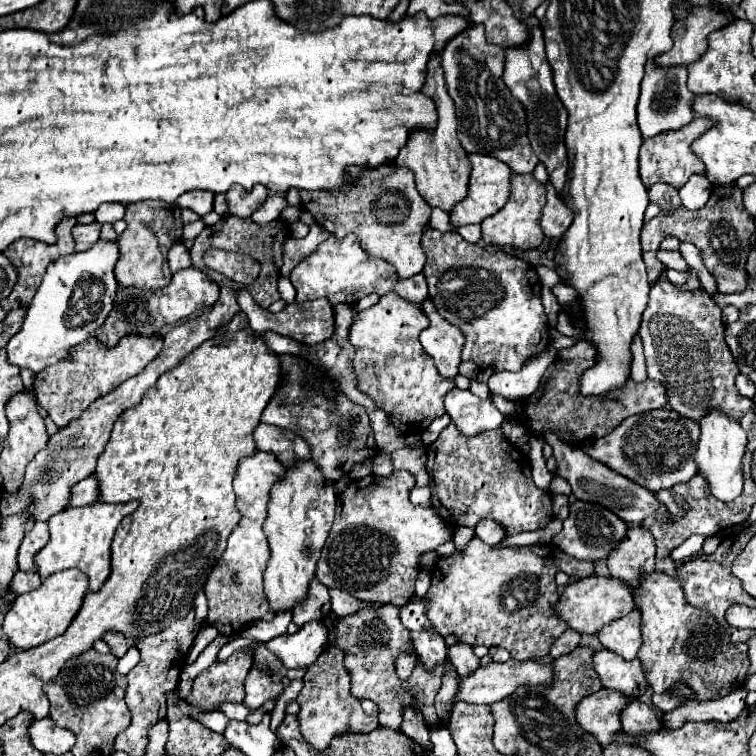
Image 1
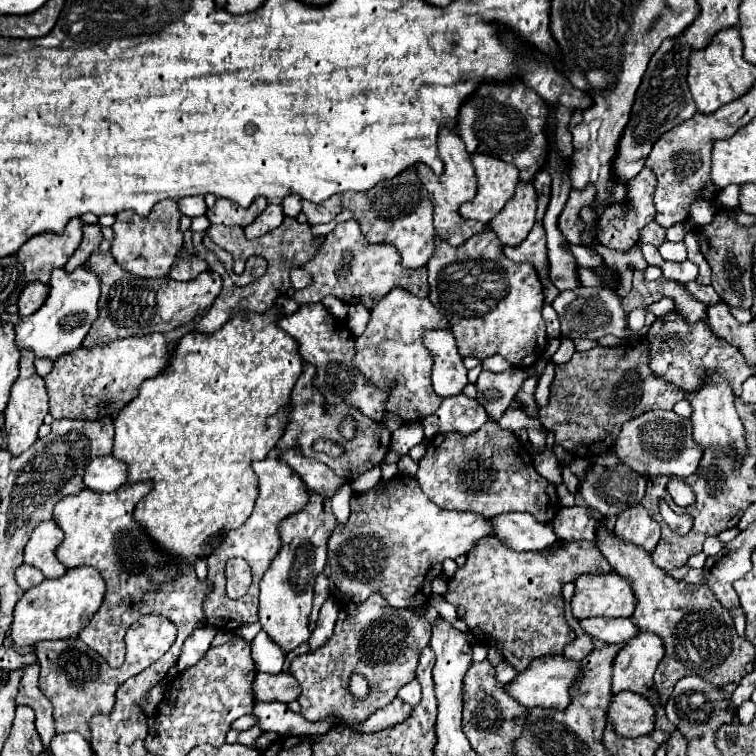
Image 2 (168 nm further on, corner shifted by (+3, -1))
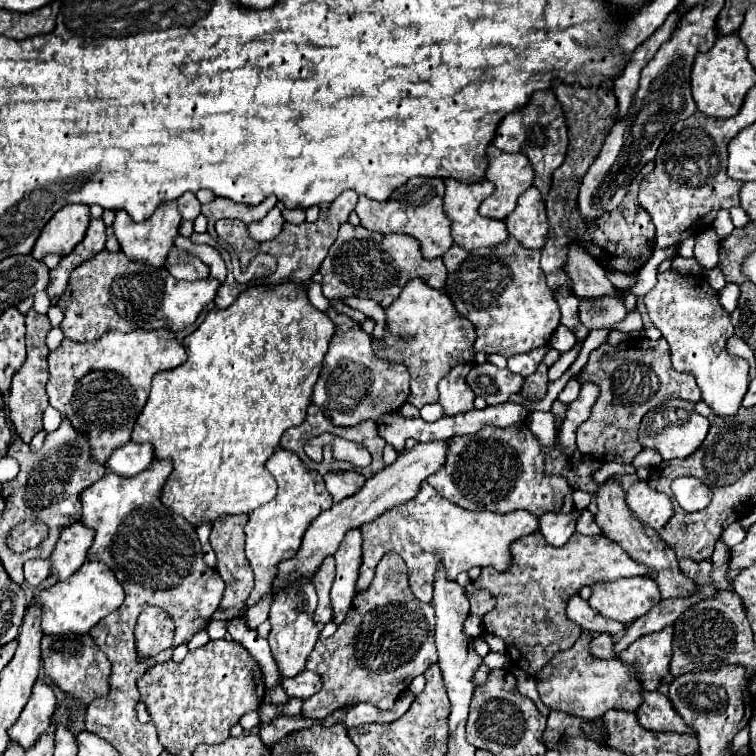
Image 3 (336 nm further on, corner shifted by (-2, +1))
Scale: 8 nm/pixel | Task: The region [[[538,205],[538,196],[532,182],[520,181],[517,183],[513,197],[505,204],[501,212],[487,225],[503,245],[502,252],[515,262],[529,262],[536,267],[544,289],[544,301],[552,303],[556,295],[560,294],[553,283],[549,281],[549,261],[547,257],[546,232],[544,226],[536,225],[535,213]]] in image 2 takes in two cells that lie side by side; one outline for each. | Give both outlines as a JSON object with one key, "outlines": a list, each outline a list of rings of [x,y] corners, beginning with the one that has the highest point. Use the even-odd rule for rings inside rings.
{"outlines":[[[[532,182],[517,183],[513,197],[505,204],[501,212],[487,225],[499,239],[500,244],[520,245],[535,222],[538,196]]],[[[533,225],[527,238],[517,246],[504,245],[502,252],[508,258],[515,262],[529,262],[536,267],[537,273],[541,279],[544,289],[544,301],[552,303],[556,295],[560,294],[553,283],[549,281],[549,261],[547,257],[546,232],[544,226]]]]}

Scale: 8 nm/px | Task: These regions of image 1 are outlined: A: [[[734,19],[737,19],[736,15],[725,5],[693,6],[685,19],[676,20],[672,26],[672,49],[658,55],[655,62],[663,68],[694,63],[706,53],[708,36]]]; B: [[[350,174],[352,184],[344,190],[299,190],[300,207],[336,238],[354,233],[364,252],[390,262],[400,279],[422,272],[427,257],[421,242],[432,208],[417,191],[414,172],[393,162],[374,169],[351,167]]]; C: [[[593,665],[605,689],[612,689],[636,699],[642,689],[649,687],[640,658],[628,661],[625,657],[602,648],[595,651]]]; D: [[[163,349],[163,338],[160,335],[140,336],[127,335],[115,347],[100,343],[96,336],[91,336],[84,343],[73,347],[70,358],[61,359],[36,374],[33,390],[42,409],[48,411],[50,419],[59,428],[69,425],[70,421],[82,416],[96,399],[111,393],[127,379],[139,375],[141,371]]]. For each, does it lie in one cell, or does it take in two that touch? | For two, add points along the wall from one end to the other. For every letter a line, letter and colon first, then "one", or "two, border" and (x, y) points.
A: one
B: one
C: one
D: one

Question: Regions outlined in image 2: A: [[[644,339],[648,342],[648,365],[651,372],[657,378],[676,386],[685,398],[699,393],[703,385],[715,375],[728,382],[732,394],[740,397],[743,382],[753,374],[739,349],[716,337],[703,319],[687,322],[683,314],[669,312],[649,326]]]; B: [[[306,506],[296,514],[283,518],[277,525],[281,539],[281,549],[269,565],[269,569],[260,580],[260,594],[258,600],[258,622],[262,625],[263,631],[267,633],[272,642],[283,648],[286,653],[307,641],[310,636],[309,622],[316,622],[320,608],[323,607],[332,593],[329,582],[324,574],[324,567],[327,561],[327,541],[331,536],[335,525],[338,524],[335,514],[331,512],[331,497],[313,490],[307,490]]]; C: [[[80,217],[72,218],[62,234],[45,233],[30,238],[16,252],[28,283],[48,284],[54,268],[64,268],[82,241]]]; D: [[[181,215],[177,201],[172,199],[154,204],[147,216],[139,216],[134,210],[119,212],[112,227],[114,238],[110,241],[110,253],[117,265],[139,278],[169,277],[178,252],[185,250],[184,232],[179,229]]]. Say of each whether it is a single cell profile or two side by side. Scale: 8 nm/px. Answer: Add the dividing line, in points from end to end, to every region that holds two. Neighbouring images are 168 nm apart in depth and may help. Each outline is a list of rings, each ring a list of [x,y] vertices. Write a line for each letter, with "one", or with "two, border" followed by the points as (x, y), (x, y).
A: one
B: two, border (323, 573), (314, 580), (311, 609), (307, 616), (310, 620)
C: one
D: one

